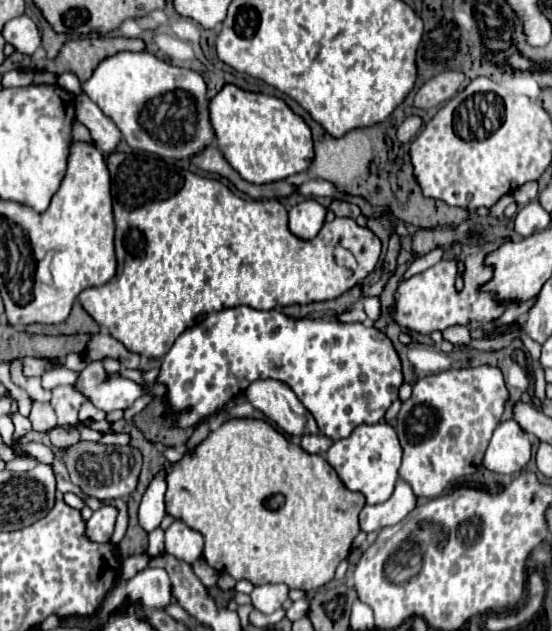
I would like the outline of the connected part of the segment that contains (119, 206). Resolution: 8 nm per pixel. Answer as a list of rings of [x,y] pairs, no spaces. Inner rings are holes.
[[[110,153],[108,155],[108,169],[110,169],[110,175],[112,175],[112,197],[114,197],[114,215],[116,215],[116,259],[118,259],[118,269],[116,269],[116,275],[112,281],[108,281],[106,285],[102,287],[90,287],[90,289],[84,289],[80,295],[78,295],[78,301],[82,303],[82,307],[86,309],[86,313],[100,325],[100,327],[106,327],[110,331],[112,337],[116,337],[126,349],[138,353],[138,355],[146,355],[150,359],[158,359],[158,357],[164,357],[168,353],[168,349],[172,347],[172,343],[176,341],[178,335],[182,335],[188,327],[192,327],[200,317],[204,317],[206,313],[212,313],[212,311],[220,311],[220,309],[226,309],[226,307],[238,307],[238,305],[248,305],[252,309],[264,309],[264,311],[270,311],[270,309],[280,309],[280,307],[286,307],[286,305],[306,305],[306,303],[312,303],[312,301],[326,301],[326,299],[336,299],[340,297],[342,293],[346,293],[348,289],[352,289],[354,285],[358,285],[368,273],[374,271],[376,263],[378,263],[378,257],[380,257],[380,239],[368,231],[366,227],[360,227],[356,225],[354,219],[342,219],[342,217],[336,217],[334,221],[330,223],[324,223],[322,231],[318,233],[318,237],[314,241],[302,241],[298,237],[294,237],[290,233],[288,227],[288,213],[284,209],[284,205],[278,201],[278,199],[260,199],[260,201],[246,201],[238,195],[234,195],[226,185],[222,185],[220,181],[216,179],[206,179],[206,177],[200,177],[200,175],[194,175],[190,171],[184,171],[184,169],[178,169],[176,165],[168,165],[164,159],[160,157],[154,157],[154,155],[144,155],[144,157],[126,157],[124,153]],[[336,245],[342,245],[346,247],[358,261],[356,269],[346,269],[346,267],[340,267],[334,263],[334,247]]]

